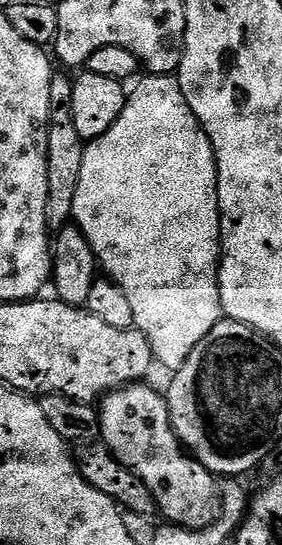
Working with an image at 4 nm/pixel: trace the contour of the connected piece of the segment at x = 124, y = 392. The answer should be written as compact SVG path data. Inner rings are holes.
M145 381L127 383L100 400L100 442L147 485L157 502L159 515L165 518L162 520L175 527L203 527L214 518L219 507L218 480L182 447L171 425L168 398L147 384Z

